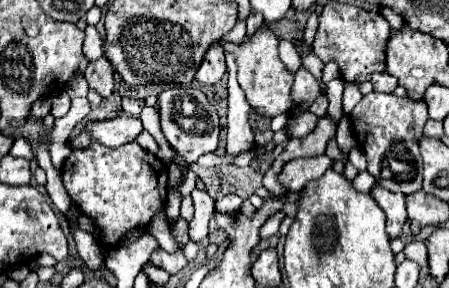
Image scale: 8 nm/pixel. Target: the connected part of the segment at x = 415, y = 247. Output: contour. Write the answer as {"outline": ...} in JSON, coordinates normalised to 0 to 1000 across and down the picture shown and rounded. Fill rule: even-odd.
{"outline":[[[913,840],[904,861],[900,861],[900,875],[904,875],[904,896],[909,903],[927,903],[931,917],[935,917],[935,931],[944,931],[944,938],[953,938],[953,875],[949,854],[944,854],[944,840]]]}

